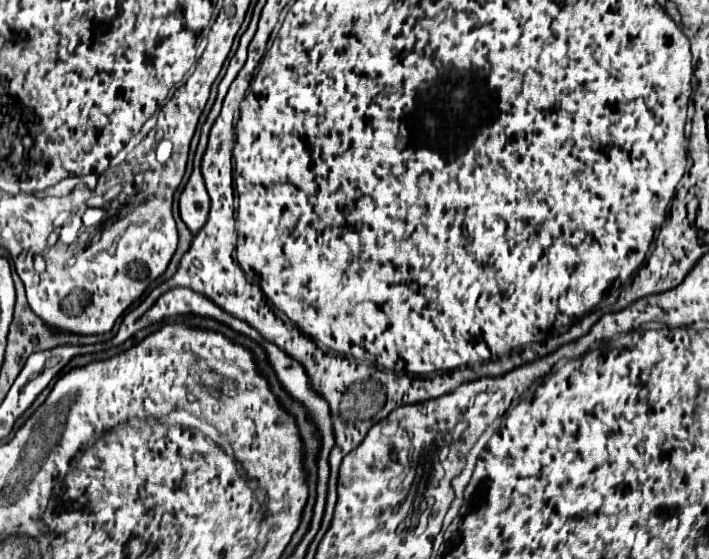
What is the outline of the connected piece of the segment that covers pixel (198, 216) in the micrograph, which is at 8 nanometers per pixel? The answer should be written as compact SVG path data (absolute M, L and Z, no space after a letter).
M205 136L201 142L201 148L197 150L195 156L195 164L193 164L193 174L181 194L181 220L187 224L187 228L197 234L201 230L201 226L207 222L207 214L209 214L209 194L203 182L203 174L201 174L201 156L203 156L203 148L205 146Z

